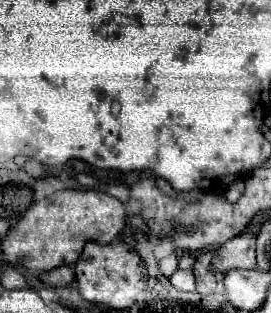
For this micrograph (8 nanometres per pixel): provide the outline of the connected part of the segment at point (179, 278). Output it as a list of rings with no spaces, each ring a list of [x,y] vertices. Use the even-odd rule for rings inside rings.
[[[177,269],[169,280],[178,290],[194,291],[196,287],[195,277],[192,270],[184,271]]]

